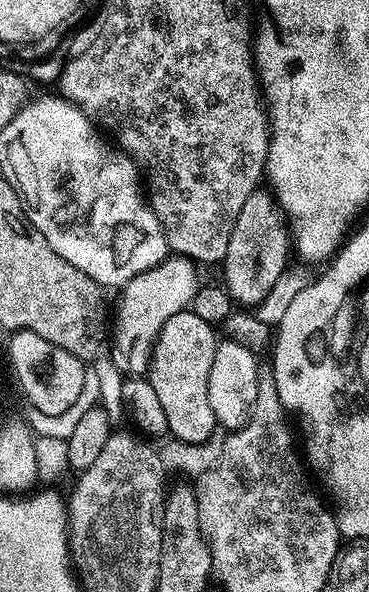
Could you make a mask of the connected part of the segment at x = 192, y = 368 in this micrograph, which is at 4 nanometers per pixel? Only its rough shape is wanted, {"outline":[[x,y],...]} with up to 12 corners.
{"outline":[[181,311],[164,321],[148,380],[180,443],[218,427],[208,373],[215,328]]}

